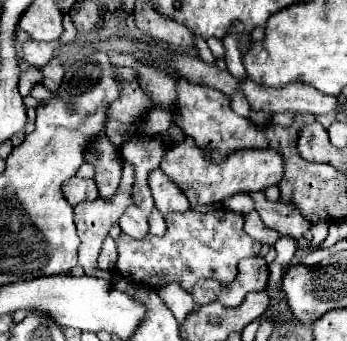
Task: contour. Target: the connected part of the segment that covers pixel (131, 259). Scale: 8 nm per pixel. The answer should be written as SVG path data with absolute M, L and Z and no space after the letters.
M218 208L218 210L212 210L208 214L194 212L194 210L186 210L182 214L170 214L166 218L166 224L168 224L168 230L160 238L148 234L144 240L134 240L134 238L122 234L122 238L118 240L118 262L116 262L116 268L118 268L118 272L122 276L126 276L126 278L132 276L132 280L144 282L144 284L148 284L152 288L160 288L164 284L178 282L186 292L190 292L198 280L206 280L206 278L218 280L220 284L230 284L238 274L238 270L236 270L238 262L242 258L258 256L260 246L262 246L260 242L252 240L242 230L244 216L238 214L238 212L226 210L226 208Z

